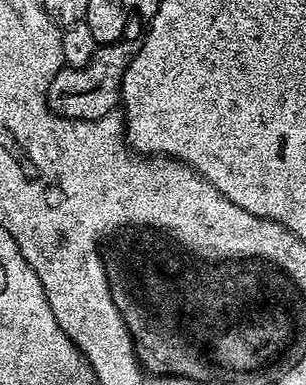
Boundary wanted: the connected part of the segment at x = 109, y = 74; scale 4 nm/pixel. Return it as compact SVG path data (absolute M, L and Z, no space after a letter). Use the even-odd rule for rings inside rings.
M122 40L112 44L98 45L95 56L82 66L62 65L61 71L51 80L49 89L49 108L54 114L64 115L75 120L99 120L114 113L121 100L123 76L137 55L136 41Z

